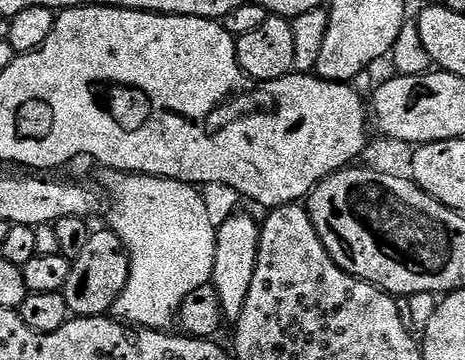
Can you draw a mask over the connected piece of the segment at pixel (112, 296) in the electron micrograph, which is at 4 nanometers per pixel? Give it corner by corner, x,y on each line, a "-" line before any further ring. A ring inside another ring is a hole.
110,229
92,230
89,242
85,245
81,257
77,257
72,262
69,281
65,281
62,289
72,316
106,316
114,308
117,297
123,292
129,281
130,268
131,259
127,255
121,237
117,237
115,232

